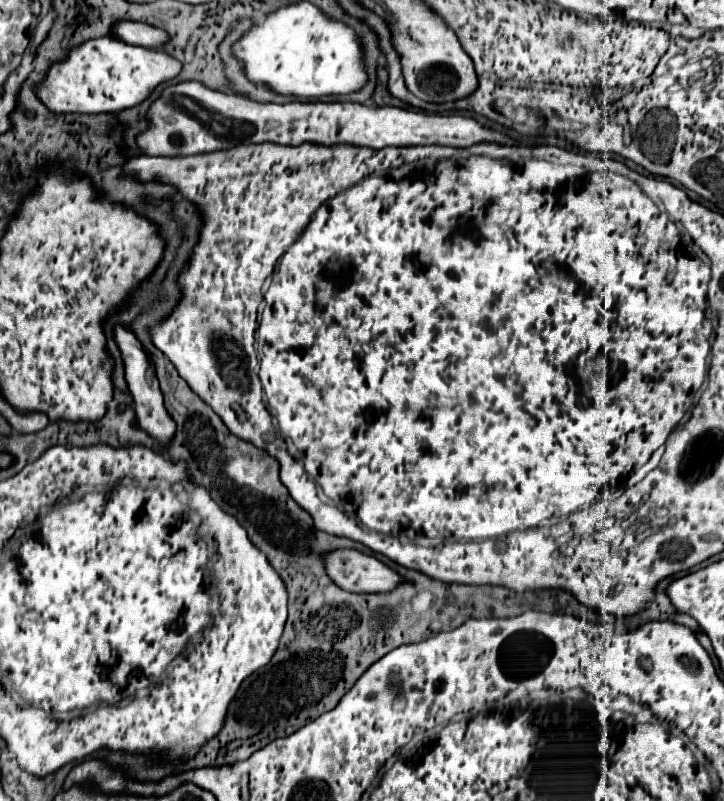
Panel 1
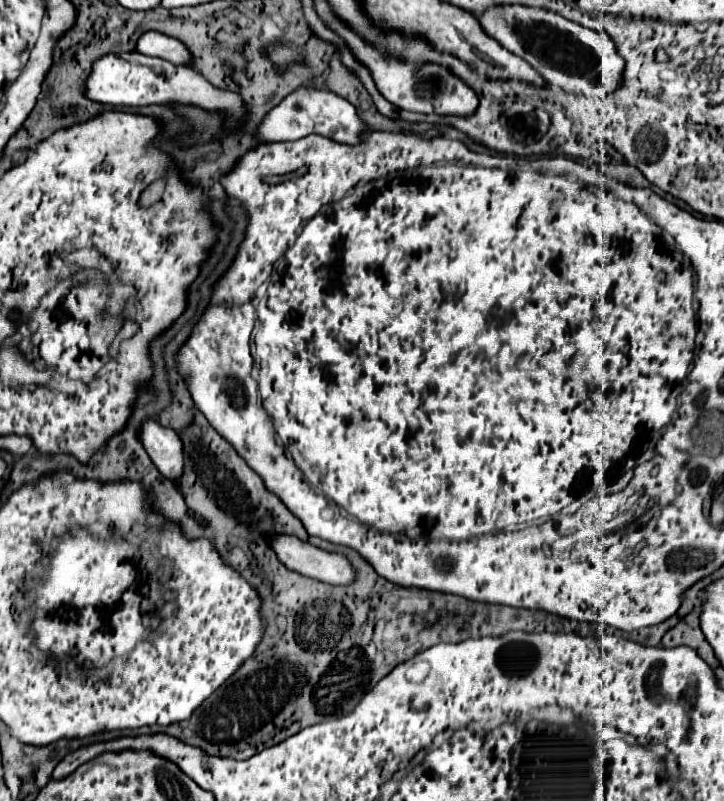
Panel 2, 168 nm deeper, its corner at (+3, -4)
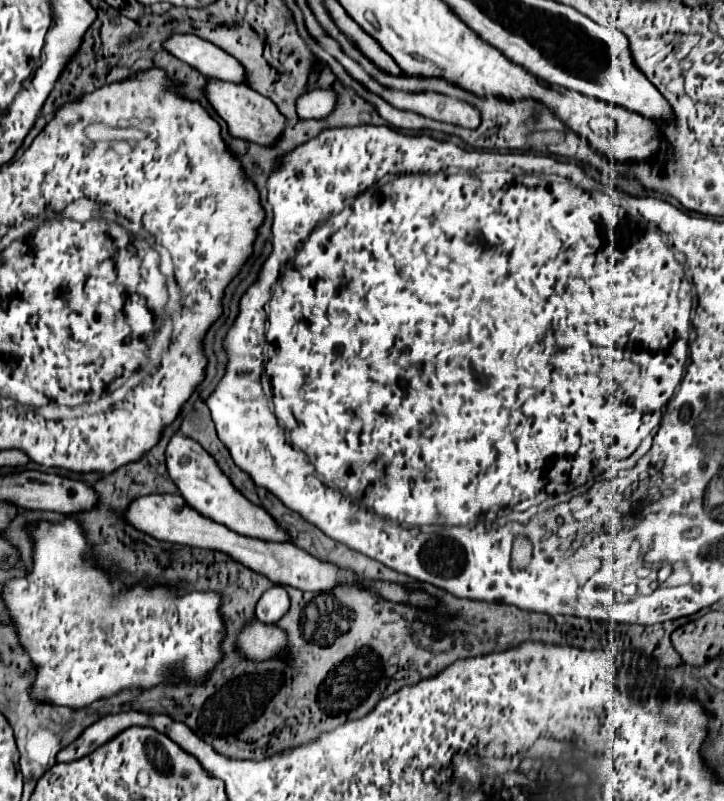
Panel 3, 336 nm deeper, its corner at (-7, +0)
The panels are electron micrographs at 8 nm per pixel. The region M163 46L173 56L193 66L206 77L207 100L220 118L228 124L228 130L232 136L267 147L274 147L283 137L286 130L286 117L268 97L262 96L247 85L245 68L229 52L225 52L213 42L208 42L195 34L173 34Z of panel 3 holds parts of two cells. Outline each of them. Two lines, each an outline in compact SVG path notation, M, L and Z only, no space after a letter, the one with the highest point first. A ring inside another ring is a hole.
M173 34L163 45L173 56L193 66L206 79L222 80L233 84L247 84L245 68L213 42L195 34Z
M207 79L205 94L211 106L228 124L230 134L236 138L274 147L286 130L286 117L280 113L274 102L255 92L247 84L233 84L222 80Z

